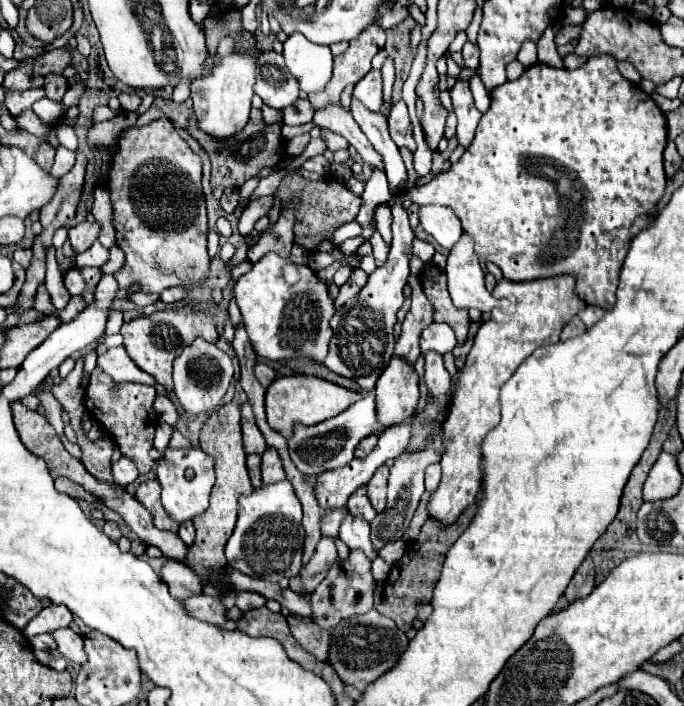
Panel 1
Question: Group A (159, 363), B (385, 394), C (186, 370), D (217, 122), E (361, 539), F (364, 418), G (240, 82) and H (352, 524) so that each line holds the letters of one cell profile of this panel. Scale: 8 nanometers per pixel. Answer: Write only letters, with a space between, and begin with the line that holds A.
A
B
C
D G
E H
F

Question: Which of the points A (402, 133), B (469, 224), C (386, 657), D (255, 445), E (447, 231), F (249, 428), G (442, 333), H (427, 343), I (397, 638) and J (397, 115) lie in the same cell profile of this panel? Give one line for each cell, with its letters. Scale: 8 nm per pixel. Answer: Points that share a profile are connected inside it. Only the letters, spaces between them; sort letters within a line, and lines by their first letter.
A J
B
C I
D F
E
G H

